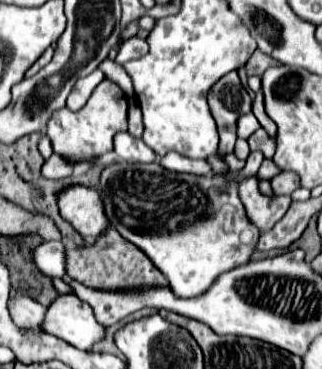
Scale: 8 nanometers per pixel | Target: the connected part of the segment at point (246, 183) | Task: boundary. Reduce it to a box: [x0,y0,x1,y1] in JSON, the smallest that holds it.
[238,177,290,233]

